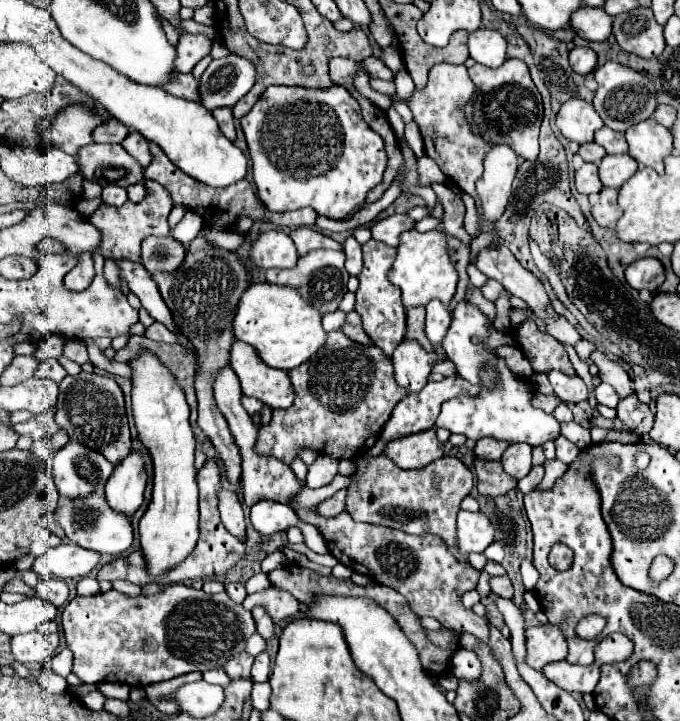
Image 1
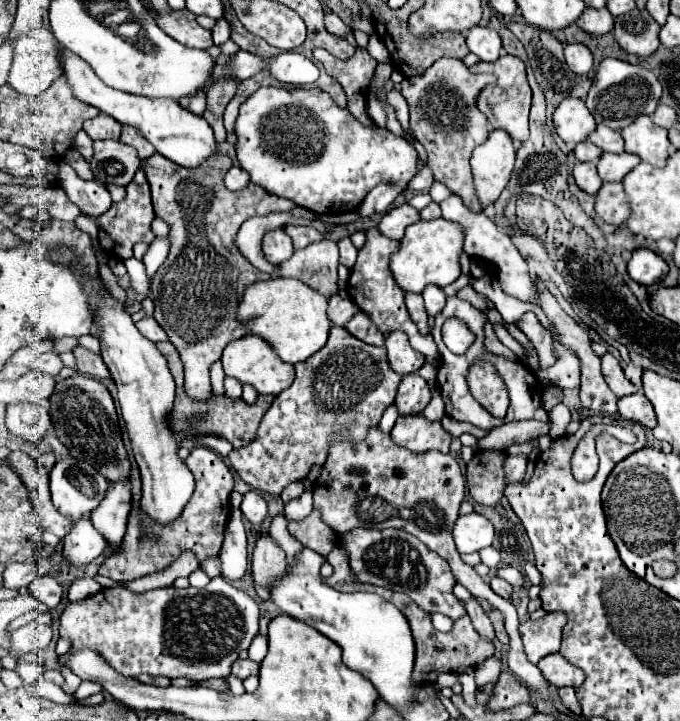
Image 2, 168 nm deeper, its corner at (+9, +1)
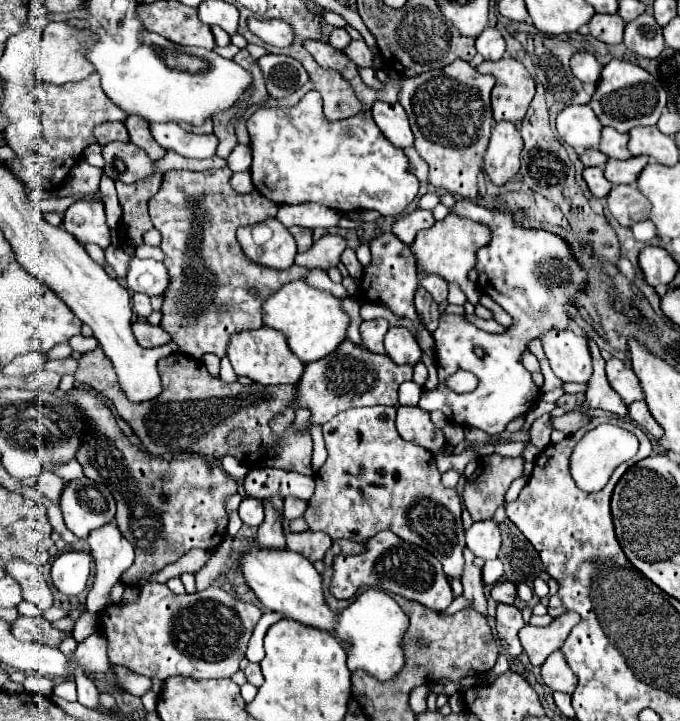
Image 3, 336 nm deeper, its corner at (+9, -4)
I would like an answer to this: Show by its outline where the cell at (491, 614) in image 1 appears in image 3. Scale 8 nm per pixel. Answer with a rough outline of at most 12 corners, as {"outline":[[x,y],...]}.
{"outline":[[499,605],[495,621],[505,651],[519,657],[517,633],[525,627],[515,605]]}

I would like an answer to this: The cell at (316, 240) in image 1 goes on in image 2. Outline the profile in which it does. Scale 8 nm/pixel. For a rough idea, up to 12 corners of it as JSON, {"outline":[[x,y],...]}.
{"outline":[[285,226],[293,248],[305,248],[319,242],[319,234],[313,226]]}

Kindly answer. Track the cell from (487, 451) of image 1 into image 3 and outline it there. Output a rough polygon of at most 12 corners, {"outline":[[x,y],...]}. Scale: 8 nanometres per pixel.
{"outline":[[571,411],[551,419],[553,429],[573,435],[585,427],[591,417]]}

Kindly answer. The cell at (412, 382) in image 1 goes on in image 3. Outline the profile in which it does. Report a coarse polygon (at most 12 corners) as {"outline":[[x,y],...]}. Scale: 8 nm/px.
{"outline":[[405,327],[387,331],[387,355],[399,365],[421,361],[421,349]]}

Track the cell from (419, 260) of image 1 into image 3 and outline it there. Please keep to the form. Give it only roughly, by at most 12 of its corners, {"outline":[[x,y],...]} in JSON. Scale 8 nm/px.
{"outline":[[449,213],[419,231],[411,251],[423,273],[461,285],[469,281],[475,251],[491,241],[483,223]]}

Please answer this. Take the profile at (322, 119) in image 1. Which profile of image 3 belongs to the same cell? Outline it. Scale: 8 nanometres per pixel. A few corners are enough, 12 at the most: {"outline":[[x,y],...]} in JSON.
{"outline":[[319,91],[247,119],[277,205],[397,217],[419,181],[371,111]]}

